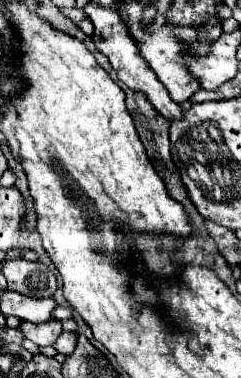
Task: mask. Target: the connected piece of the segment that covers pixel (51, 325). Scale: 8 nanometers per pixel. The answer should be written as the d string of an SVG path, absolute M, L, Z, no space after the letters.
M48 320L42 324L32 324L32 322L22 322L20 332L24 338L32 340L38 346L50 346L62 332L62 324L58 320Z

